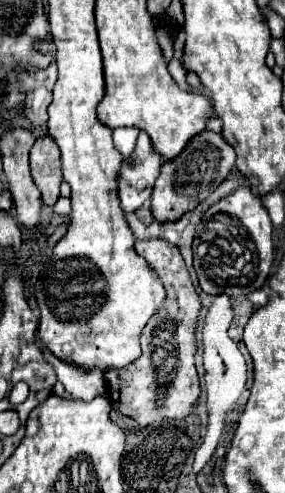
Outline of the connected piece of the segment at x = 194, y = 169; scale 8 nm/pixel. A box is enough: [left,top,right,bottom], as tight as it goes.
[152,131,236,223]

